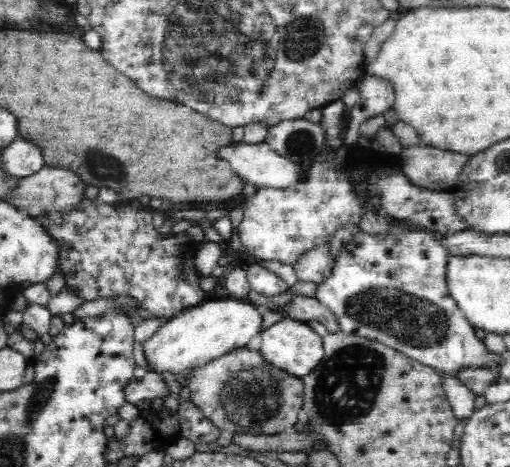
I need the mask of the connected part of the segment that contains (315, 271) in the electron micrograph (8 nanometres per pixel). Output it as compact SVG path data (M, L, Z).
M324 241L318 248L303 252L293 267L297 279L302 282L319 284L325 279L324 271L328 267L329 241Z

